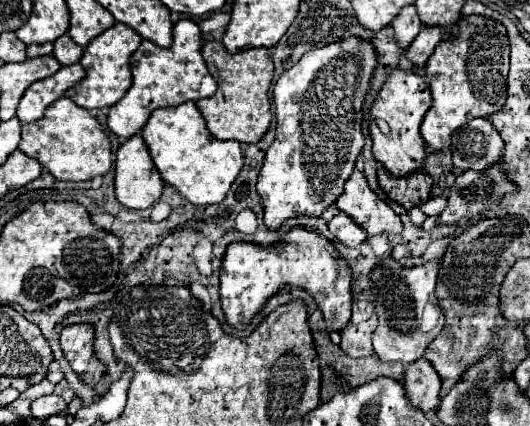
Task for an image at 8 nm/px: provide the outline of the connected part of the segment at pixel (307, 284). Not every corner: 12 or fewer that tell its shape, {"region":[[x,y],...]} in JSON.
{"region":[[293,227],[235,241],[221,307],[241,329],[283,287],[307,289],[327,331],[351,319],[351,269],[335,243]]}

